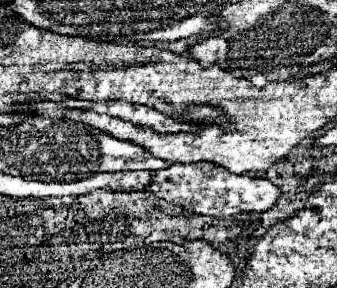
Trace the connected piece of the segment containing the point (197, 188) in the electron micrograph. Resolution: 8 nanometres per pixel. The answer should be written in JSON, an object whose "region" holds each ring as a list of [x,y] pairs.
{"region":[[[190,162],[190,164],[172,164],[166,170],[156,172],[150,190],[176,206],[184,206],[196,214],[208,214],[214,218],[228,218],[240,212],[264,212],[276,204],[280,198],[280,188],[270,180],[252,178],[248,174],[232,174],[222,166],[210,162]]]}

